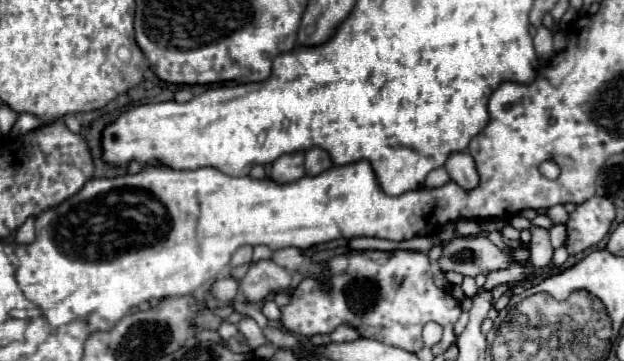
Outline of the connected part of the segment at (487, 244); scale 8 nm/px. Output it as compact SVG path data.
M485 235L477 237L457 237L445 243L441 259L435 261L435 267L443 273L455 271L467 277L475 277L479 273L491 273L495 269L503 269L513 261L527 261L529 251L519 247L513 255L497 249Z

